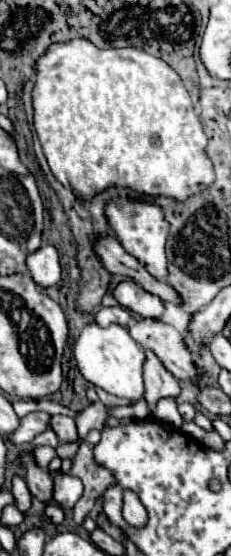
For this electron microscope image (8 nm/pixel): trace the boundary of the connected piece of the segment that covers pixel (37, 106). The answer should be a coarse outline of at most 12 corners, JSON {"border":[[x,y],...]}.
{"border":[[52,43],[48,165],[184,201],[214,181],[182,79],[142,49]]}

